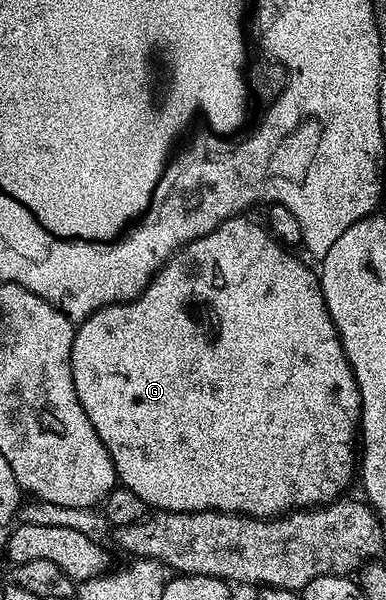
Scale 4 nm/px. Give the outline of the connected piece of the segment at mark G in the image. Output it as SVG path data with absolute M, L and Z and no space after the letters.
M238 217L223 221L211 233L191 241L186 247L176 251L164 265L157 270L156 275L147 286L145 291L137 299L132 299L130 303L112 303L109 307L100 307L93 315L80 320L76 324L73 333L73 348L71 349L71 373L75 381L75 393L79 397L79 405L83 405L83 413L91 417L91 425L95 425L95 433L99 433L99 441L107 449L111 461L115 465L120 486L131 489L135 497L139 497L145 502L146 508L157 511L231 511L235 515L253 515L257 519L272 519L278 515L284 515L298 509L308 509L328 505L342 494L341 491L349 482L355 479L355 444L359 439L359 424L361 421L361 394L357 388L357 382L353 376L351 365L343 353L341 339L337 335L335 325L331 321L331 313L325 304L325 298L321 292L321 284L318 276L301 259L296 259L293 255L288 255L286 248L278 243L264 226L261 227L249 217Z

